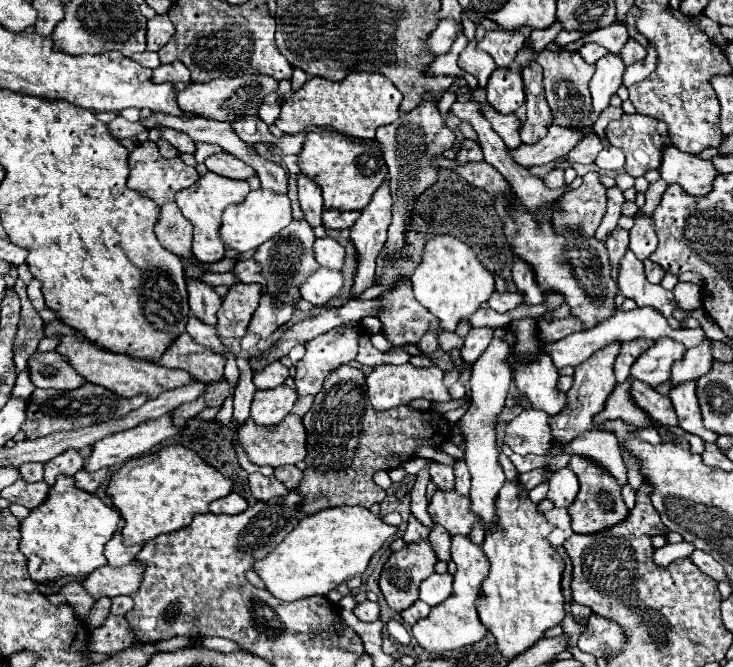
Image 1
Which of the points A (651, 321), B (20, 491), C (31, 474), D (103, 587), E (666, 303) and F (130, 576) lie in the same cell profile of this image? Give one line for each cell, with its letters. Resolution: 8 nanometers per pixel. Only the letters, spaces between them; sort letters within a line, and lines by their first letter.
A
B
C
D F
E

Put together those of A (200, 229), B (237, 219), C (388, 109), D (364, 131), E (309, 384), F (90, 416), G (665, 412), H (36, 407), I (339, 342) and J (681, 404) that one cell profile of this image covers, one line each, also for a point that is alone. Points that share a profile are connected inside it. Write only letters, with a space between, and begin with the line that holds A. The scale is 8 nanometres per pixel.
A
B
C D
E I
F H
G
J

